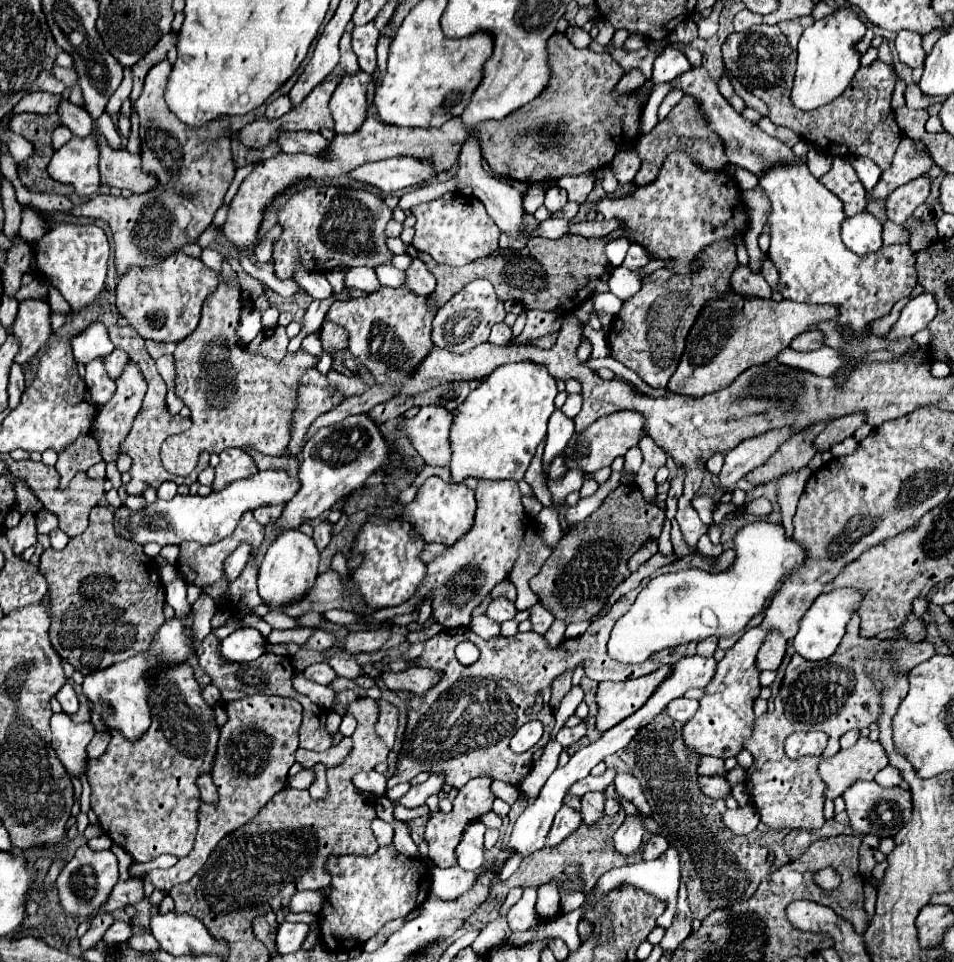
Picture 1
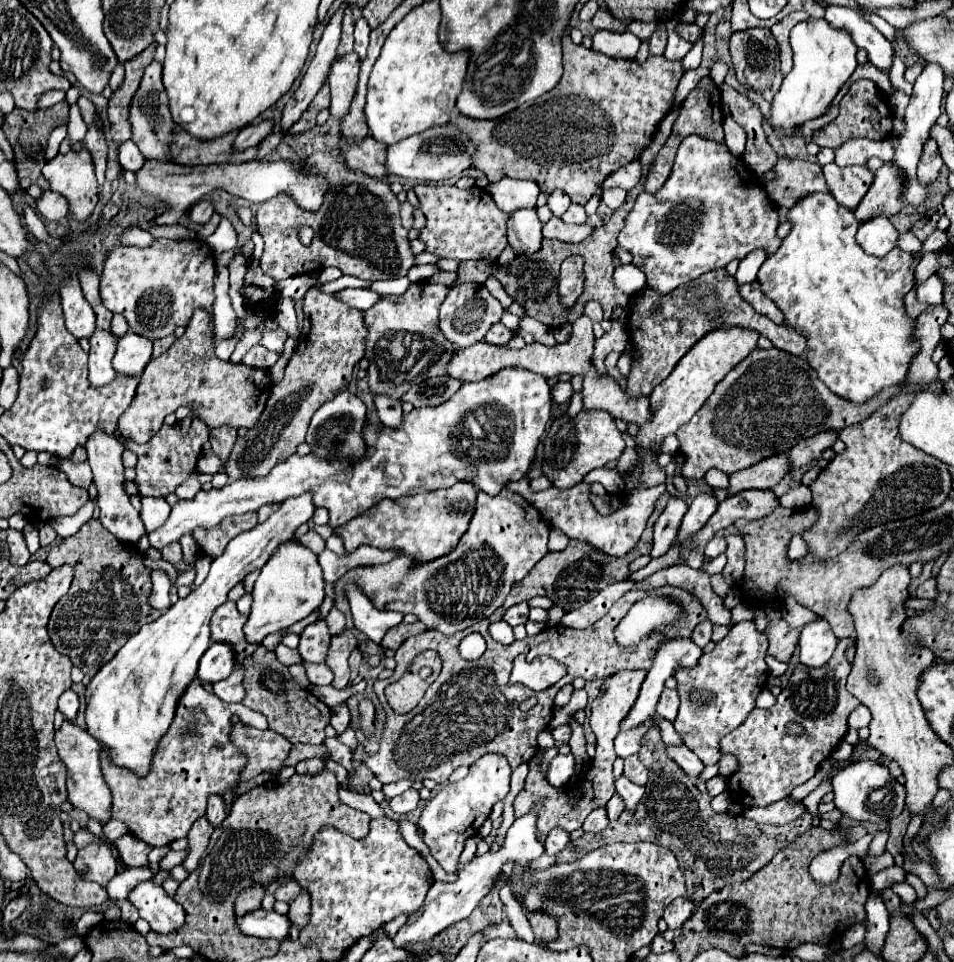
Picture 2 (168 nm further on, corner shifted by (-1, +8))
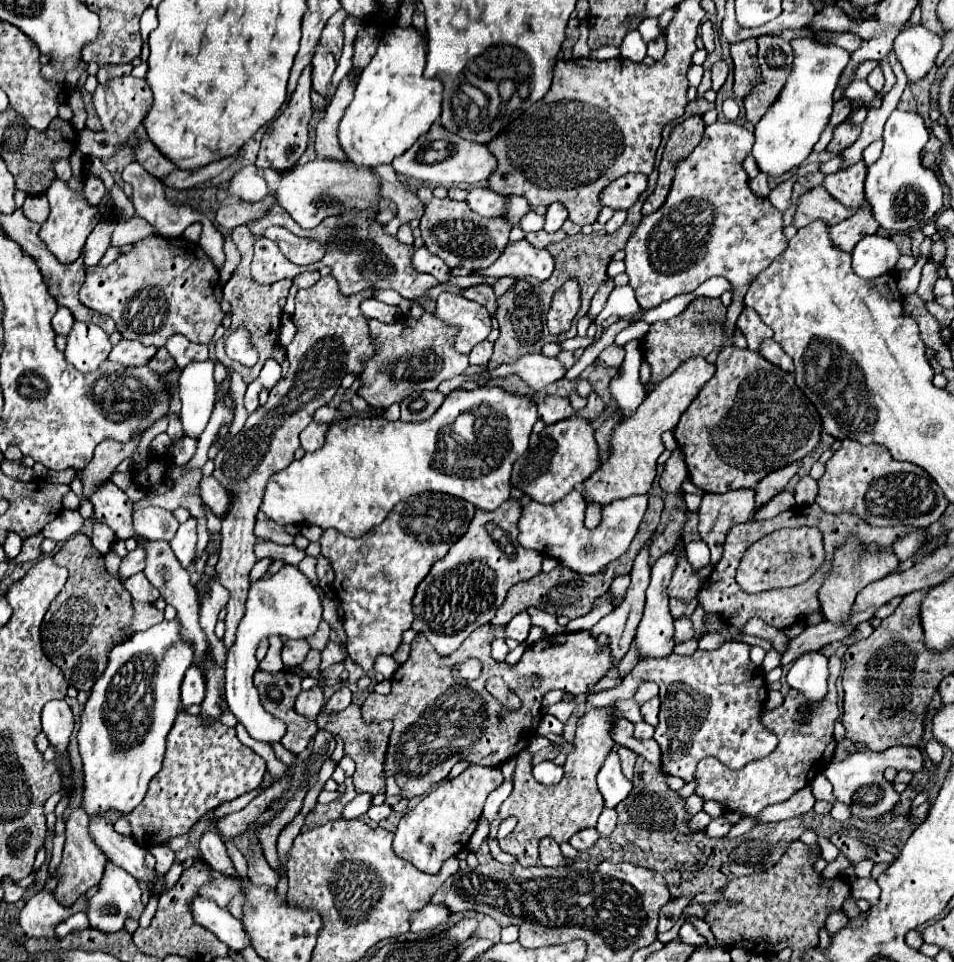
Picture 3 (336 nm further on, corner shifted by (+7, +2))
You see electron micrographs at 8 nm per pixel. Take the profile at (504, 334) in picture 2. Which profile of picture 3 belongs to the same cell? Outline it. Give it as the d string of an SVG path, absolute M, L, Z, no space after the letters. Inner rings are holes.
M486 339L486 341L478 343L478 345L470 351L468 357L470 357L470 363L472 363L472 365L480 365L480 363L488 363L490 355L492 355L492 343Z

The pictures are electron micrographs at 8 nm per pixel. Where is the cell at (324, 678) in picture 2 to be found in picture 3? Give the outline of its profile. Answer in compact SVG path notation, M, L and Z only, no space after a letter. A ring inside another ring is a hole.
M316 685L308 691L302 691L296 699L296 711L300 715L306 715L308 719L316 719L322 705L324 705L324 693L322 693L320 685Z

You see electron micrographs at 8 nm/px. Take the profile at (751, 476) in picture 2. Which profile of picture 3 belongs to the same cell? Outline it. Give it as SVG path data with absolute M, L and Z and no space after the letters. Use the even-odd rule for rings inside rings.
M748 487L732 489L722 495L704 493L702 505L698 509L698 531L712 551L712 565L716 565L722 559L722 547L730 527L736 523L744 523L752 517L754 495L756 491Z

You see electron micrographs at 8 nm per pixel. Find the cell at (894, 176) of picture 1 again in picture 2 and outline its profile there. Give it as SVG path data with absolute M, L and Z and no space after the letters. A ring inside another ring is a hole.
M886 163L882 169L876 171L876 179L874 179L870 191L856 207L856 211L854 211L856 221L864 223L864 221L880 217L880 215L884 215L884 217L896 215L902 209L900 193L902 193L902 175L898 173L898 169L894 165Z

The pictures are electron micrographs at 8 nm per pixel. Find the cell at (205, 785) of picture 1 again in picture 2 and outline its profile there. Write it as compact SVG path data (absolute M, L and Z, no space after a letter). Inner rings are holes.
M212 795L212 797L208 799L206 817L208 817L208 821L212 821L212 827L214 827L214 829L218 829L218 827L222 825L222 821L226 819L226 805L224 805L222 797Z

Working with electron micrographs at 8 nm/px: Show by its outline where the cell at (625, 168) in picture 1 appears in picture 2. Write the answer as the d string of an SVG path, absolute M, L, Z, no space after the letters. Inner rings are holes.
M632 161L632 163L628 163L628 165L624 165L622 169L618 169L616 173L612 173L612 175L604 181L602 189L620 187L620 189L630 191L630 189L634 189L634 187L636 187L636 183L640 181L640 177L642 177L640 163L638 163L638 161Z

